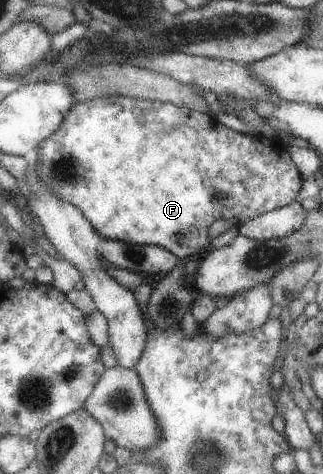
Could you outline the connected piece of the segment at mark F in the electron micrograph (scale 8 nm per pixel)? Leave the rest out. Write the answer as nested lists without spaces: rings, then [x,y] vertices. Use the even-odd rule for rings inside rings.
[[[103,96],[92,100],[77,102],[69,108],[62,124],[46,137],[37,151],[33,151],[38,178],[44,188],[51,190],[61,201],[74,205],[97,230],[102,239],[119,240],[128,244],[156,245],[168,249],[179,259],[184,259],[193,253],[206,252],[210,247],[207,231],[217,219],[235,220],[238,225],[257,217],[262,213],[282,208],[295,201],[303,179],[293,163],[287,144],[272,134],[249,135],[237,132],[211,119],[209,115],[183,106],[176,106],[159,100],[144,100],[131,96]]]

